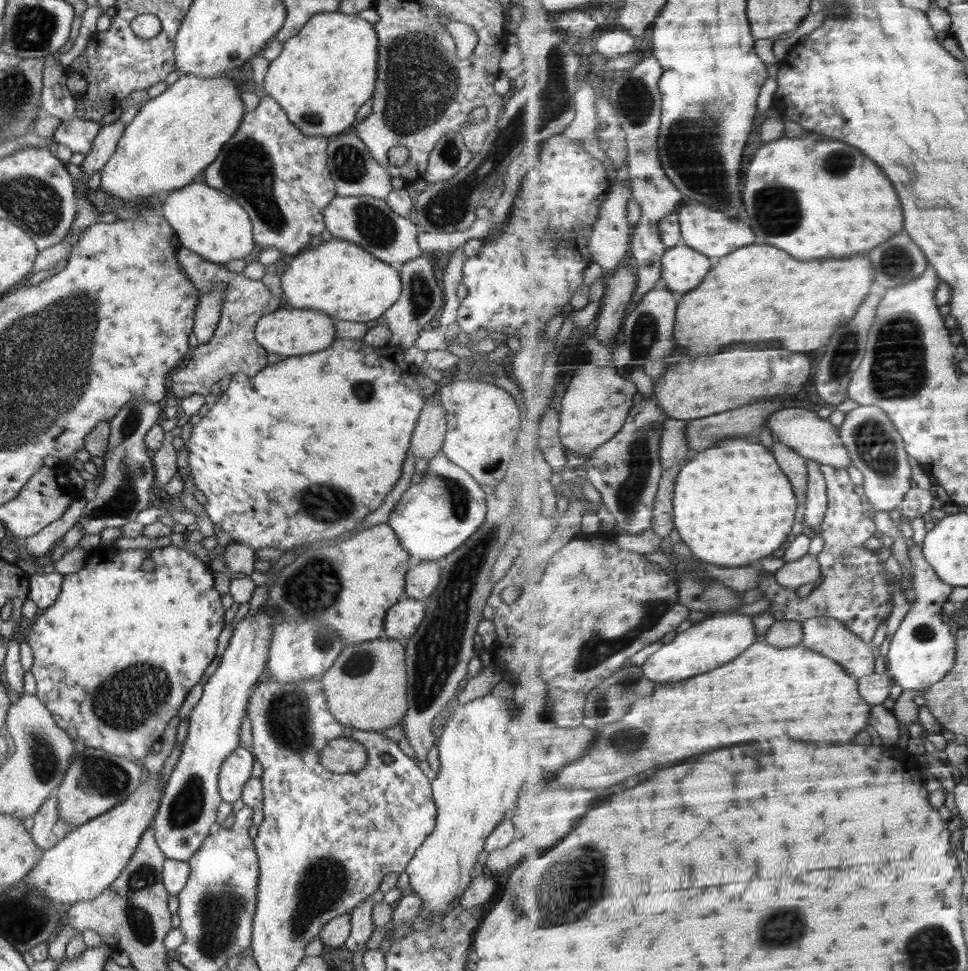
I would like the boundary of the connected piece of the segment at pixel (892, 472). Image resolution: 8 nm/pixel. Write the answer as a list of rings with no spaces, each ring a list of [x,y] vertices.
[[[860,405],[846,414],[845,423],[838,429],[851,452],[853,464],[864,474],[863,488],[867,501],[878,512],[900,509],[913,489],[914,472],[908,458],[907,442],[889,414],[878,405]]]

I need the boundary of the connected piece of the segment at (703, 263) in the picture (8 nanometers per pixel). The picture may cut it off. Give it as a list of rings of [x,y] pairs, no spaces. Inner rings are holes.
[[[682,244],[667,250],[663,267],[662,284],[684,296],[704,282],[714,262],[711,256]]]

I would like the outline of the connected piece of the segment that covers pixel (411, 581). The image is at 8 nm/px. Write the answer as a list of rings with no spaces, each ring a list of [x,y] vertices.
[[[414,561],[404,578],[404,595],[426,602],[441,580],[440,561]]]

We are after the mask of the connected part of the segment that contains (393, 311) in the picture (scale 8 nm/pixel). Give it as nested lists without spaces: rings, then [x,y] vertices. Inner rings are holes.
[[[420,256],[397,267],[402,283],[401,293],[397,301],[383,314],[381,321],[391,330],[390,344],[404,351],[415,346],[424,324],[428,324],[434,318],[445,302],[443,289],[438,285],[428,259]]]

